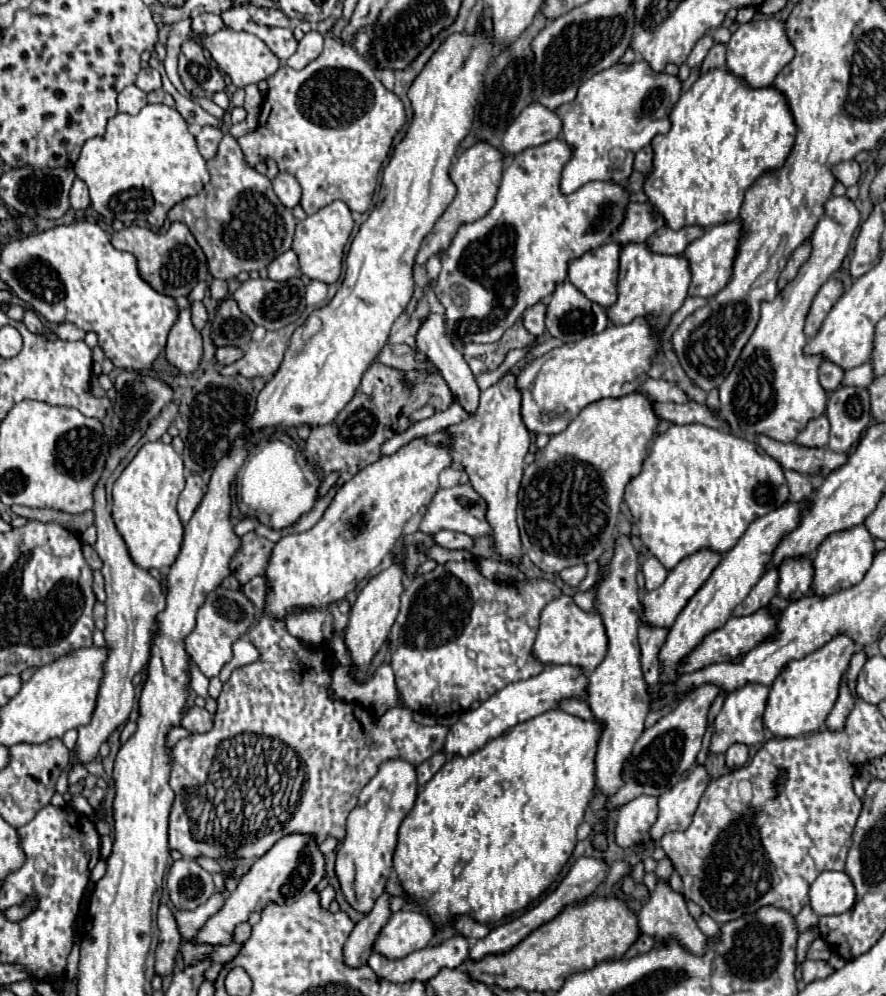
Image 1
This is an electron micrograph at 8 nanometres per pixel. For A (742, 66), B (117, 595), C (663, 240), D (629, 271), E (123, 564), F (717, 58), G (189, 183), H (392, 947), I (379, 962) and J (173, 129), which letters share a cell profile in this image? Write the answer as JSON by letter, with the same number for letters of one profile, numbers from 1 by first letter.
{"A":1,"B":2,"C":3,"D":4,"E":2,"F":5,"G":6,"H":7,"I":8,"J":6}

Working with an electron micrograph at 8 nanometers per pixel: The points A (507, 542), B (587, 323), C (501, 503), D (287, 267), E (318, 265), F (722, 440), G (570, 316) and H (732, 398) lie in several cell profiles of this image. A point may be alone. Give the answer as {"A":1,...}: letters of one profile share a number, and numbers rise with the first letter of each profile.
{"A":1,"B":2,"C":1,"D":3,"E":4,"F":5,"G":2,"H":6}

